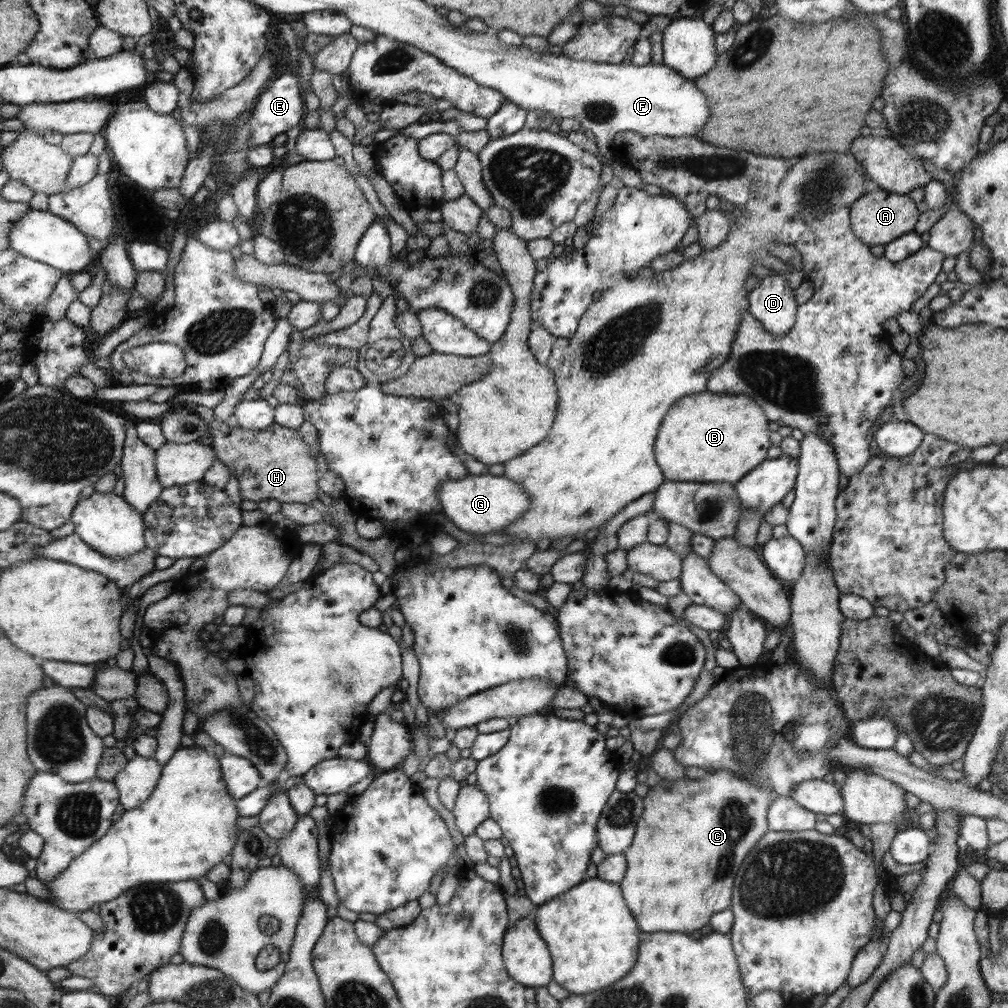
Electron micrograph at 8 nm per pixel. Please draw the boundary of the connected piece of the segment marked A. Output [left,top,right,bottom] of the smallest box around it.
[849,187,921,245]

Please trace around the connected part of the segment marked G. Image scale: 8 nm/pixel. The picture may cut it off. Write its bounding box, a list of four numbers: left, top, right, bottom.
[438,472,531,534]

